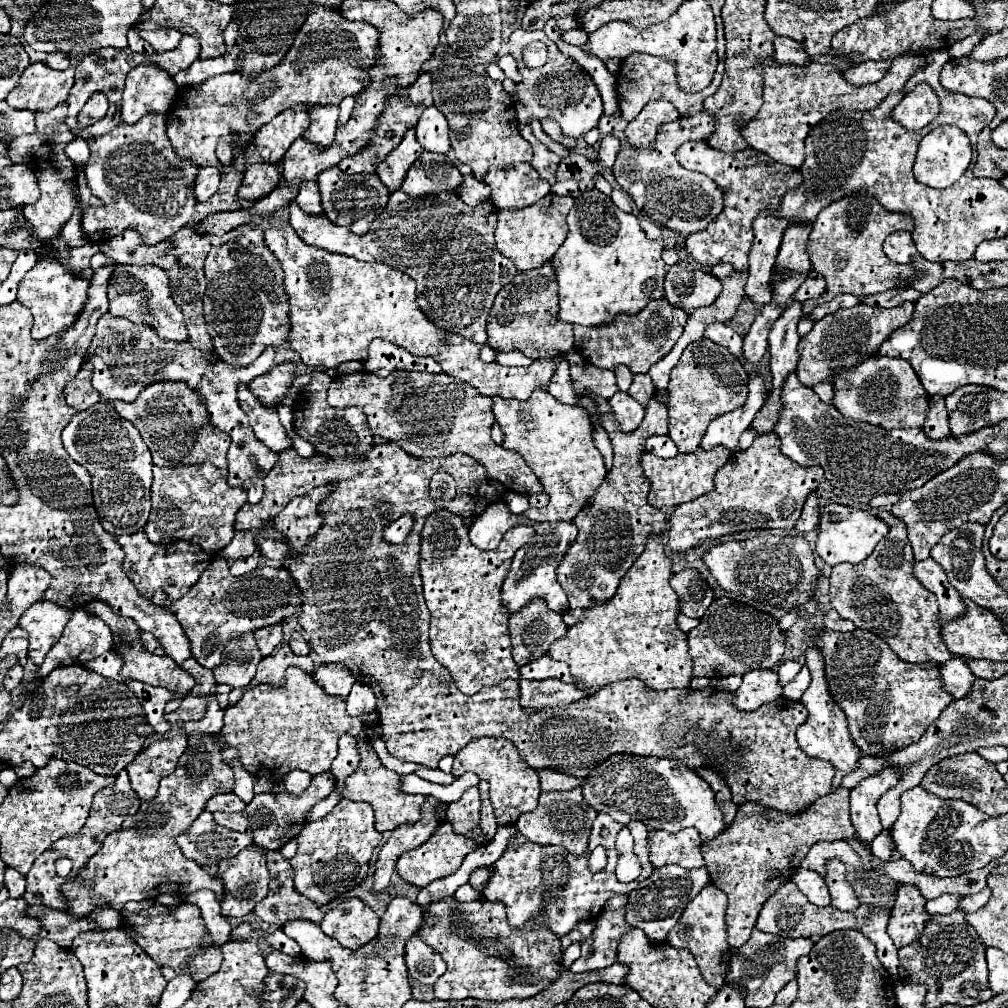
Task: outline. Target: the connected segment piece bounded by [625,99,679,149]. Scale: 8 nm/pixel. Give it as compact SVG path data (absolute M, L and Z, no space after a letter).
M651 101L647 109L643 109L625 129L627 143L631 147L651 147L657 139L659 127L671 123L679 117L679 111L669 101Z

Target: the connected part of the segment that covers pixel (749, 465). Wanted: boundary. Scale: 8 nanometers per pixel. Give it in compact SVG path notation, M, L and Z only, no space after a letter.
M775 433L759 435L745 451L737 451L715 473L715 489L675 507L669 517L667 547L673 553L685 553L705 539L719 539L743 529L777 527L791 531L801 515L803 503L823 477L821 467L803 467L781 453Z

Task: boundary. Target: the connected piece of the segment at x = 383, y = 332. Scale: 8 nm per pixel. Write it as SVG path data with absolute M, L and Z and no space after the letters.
M287 221L263 227L265 243L283 265L285 291L289 295L289 343L309 367L329 369L345 361L367 359L371 339L389 339L413 355L433 357L445 373L467 381L481 395L501 395L505 399L529 399L535 387L547 387L557 363L565 359L559 353L551 359L535 359L531 367L503 367L485 363L479 357L479 345L449 331L439 331L415 303L415 281L391 269L385 263L363 263L341 253L329 253L319 247L309 247L299 239Z

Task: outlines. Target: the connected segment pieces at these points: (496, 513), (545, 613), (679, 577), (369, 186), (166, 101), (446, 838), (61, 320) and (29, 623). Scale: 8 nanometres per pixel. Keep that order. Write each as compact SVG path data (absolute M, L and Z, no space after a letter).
M503 501L491 503L469 527L469 537L479 549L493 549L499 545L501 535L517 521L529 521L525 515L513 515Z
M541 599L529 603L529 607L523 607L519 613L513 613L509 617L509 633L515 663L525 665L539 659L555 639L567 633L567 629L561 615L549 611Z
M683 569L679 573L673 573L669 583L679 595L681 613L687 617L701 619L705 609L715 599L713 587L705 581L705 577L697 569Z
M331 167L317 175L317 185L321 191L321 207L327 219L337 225L347 225L357 235L365 235L369 231L373 219L377 219L377 215L385 209L389 197L389 189L381 183L377 173L345 175L339 167Z
M141 63L129 71L123 89L121 119L137 123L141 115L167 111L177 95L175 81L153 63Z
M443 821L443 823L437 825L435 833L433 833L423 845L419 845L419 847L415 847L415 849L411 849L411 851L405 851L405 853L399 857L399 861L397 861L397 871L399 871L399 875L401 875L407 883L411 883L411 885L415 885L415 887L427 887L431 881L455 873L457 867L461 865L461 861L465 859L465 855L471 853L475 847L477 847L477 843L475 843L471 837L461 835L461 833L455 833L453 825L451 825L449 821Z
M41 255L35 267L23 277L17 291L17 301L29 307L35 317L35 325L31 331L33 339L45 339L71 327L87 303L87 291L89 279L73 279L73 275L69 275L57 259L53 259L51 255Z
M41 599L33 603L19 619L19 627L29 633L29 659L37 667L43 663L47 651L63 635L63 627L69 621L69 615L71 609Z

